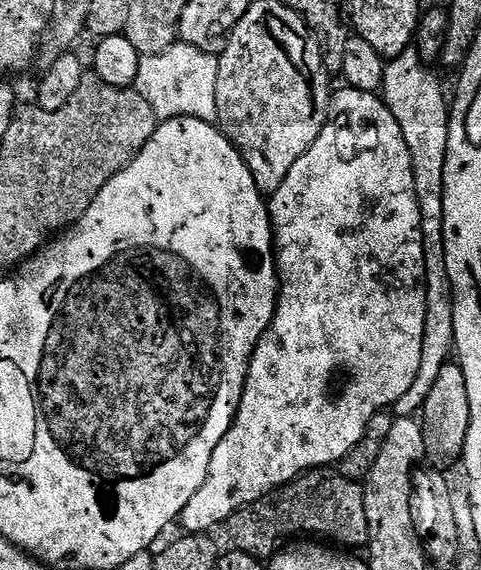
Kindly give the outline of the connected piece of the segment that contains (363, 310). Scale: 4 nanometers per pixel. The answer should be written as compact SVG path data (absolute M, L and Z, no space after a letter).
M354 89L342 90L336 90L334 92L328 121L321 129L317 141L313 141L313 145L301 157L301 161L297 161L297 165L293 165L293 169L289 169L289 177L285 177L285 181L281 181L281 189L277 189L275 194L270 196L271 229L275 232L275 266L279 269L279 300L275 306L275 316L271 322L271 328L263 334L251 358L243 396L239 402L239 407L235 411L235 422L232 423L231 427L225 433L221 445L217 445L217 449L213 449L211 460L209 461L209 473L205 477L201 489L197 489L197 493L193 493L189 505L185 505L185 509L183 510L181 516L181 524L183 523L182 530L192 535L214 532L213 529L218 523L219 526L226 524L227 518L233 513L237 513L245 505L257 501L260 497L266 495L268 491L275 491L277 488L285 486L285 484L293 481L298 475L302 475L304 471L313 471L316 467L331 467L332 465L338 464L339 460L345 457L345 453L349 453L349 449L353 449L353 445L357 445L357 441L361 441L361 437L367 431L369 421L374 417L375 413L384 409L394 408L395 402L401 397L405 397L405 392L409 390L409 385L413 385L413 381L417 378L417 369L421 369L421 349L425 341L425 333L427 332L425 329L427 270L425 269L425 245L423 244L423 230L421 229L421 209L417 201L417 185L413 181L413 161L409 157L409 145L405 145L405 133L401 133L401 125L397 121L397 117L393 117L393 113L388 109L387 104L383 102L378 94Z

